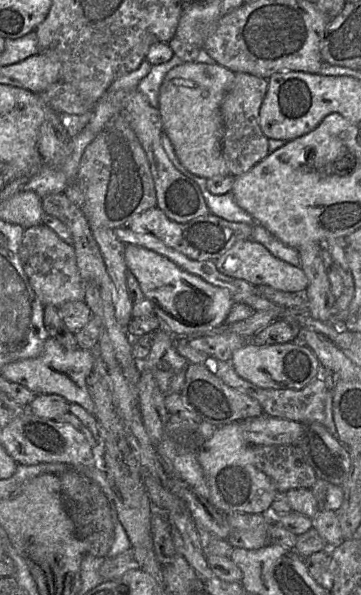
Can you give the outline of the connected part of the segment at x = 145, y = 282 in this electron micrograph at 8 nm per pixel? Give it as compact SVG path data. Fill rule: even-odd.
M125 245L124 259L127 270L138 280L144 297L152 302L153 314L173 336L190 338L225 323L235 303L226 289L207 283L167 258L140 246Z

